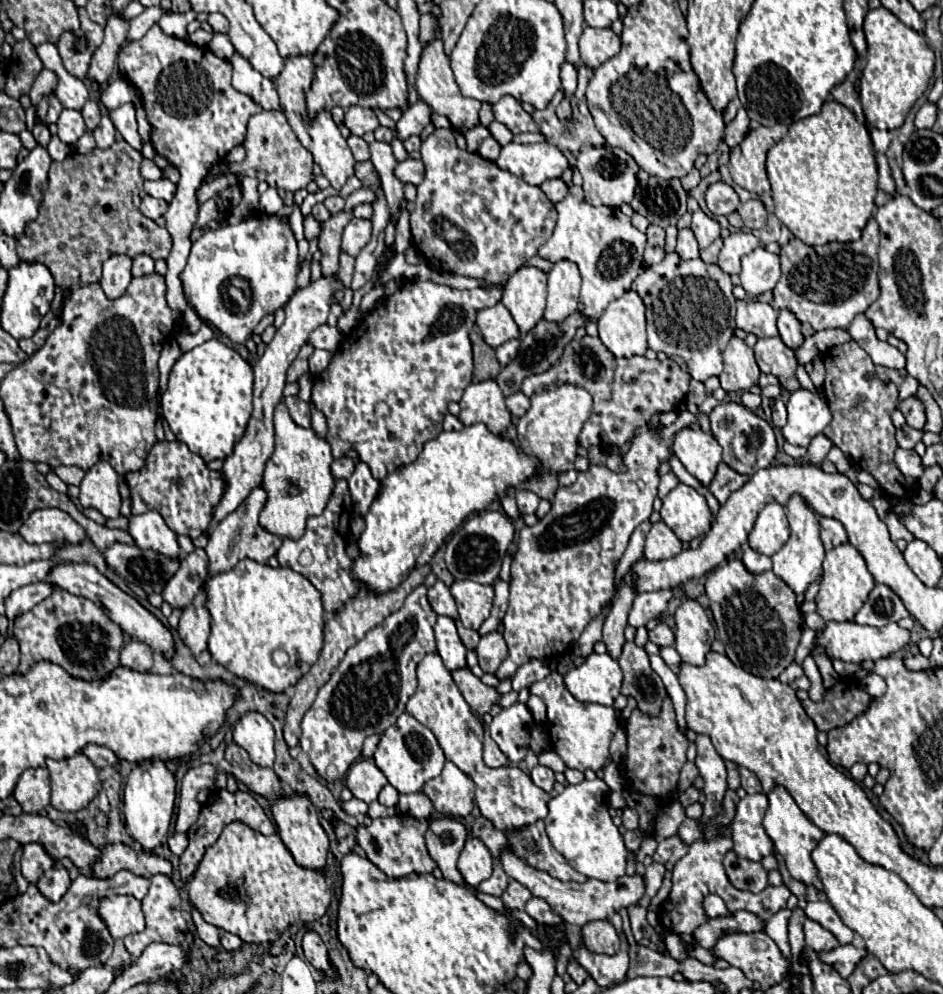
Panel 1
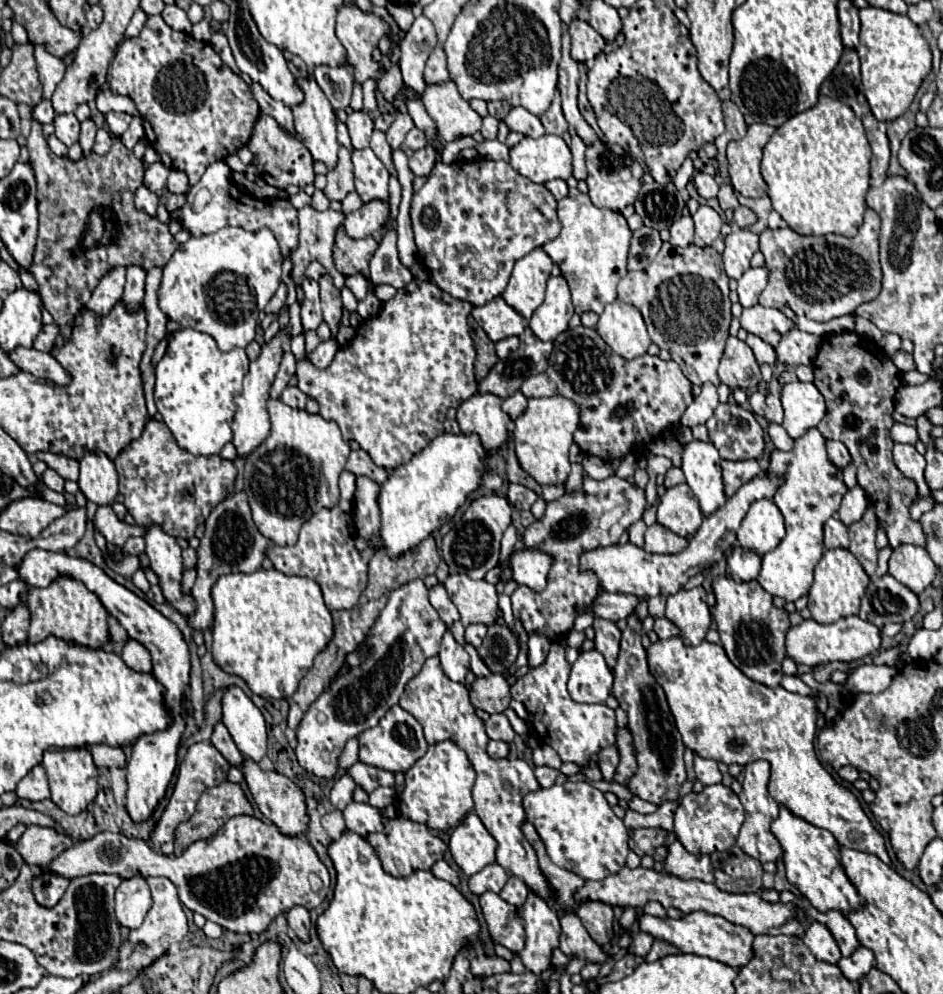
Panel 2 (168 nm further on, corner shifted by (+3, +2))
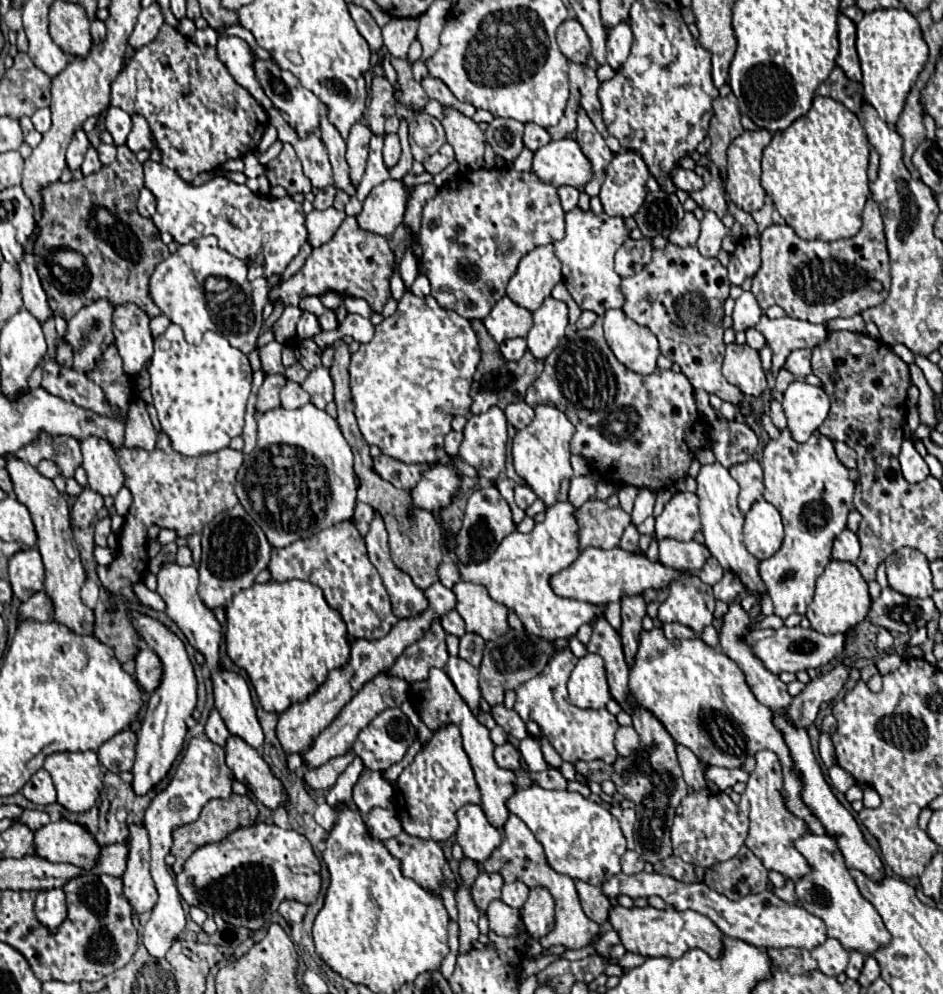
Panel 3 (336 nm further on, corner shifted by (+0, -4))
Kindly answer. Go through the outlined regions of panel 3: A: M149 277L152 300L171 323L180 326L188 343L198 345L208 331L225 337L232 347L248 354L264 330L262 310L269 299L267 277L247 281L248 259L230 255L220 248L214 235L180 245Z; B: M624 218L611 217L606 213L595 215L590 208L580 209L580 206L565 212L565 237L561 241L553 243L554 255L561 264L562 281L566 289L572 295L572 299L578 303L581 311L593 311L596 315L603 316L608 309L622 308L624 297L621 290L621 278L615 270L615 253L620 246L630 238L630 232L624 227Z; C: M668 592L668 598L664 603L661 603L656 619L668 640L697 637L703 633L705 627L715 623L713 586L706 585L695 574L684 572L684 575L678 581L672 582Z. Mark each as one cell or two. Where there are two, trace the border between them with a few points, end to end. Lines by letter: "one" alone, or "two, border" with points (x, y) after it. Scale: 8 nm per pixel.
A: one
B: one
C: two, border (660, 624), (680, 622), (688, 626), (697, 635)

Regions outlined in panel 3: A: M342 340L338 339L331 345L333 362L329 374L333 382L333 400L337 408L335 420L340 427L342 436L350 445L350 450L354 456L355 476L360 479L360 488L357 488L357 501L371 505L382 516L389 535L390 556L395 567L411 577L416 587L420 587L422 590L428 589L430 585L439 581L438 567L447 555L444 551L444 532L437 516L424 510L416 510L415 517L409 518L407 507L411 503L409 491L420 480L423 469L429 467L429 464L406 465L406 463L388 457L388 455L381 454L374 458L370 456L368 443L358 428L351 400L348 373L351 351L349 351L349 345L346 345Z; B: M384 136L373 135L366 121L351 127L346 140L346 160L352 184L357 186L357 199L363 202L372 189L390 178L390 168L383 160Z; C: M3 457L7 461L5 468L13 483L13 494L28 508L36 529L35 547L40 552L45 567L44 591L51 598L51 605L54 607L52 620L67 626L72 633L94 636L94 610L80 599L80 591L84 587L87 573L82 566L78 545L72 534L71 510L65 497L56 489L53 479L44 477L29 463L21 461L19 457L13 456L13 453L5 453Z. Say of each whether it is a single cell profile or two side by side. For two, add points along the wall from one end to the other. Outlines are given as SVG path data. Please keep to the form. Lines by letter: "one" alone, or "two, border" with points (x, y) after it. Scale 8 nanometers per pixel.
A: two, border (373, 458), (371, 467), (384, 480), (408, 492)
B: two, border (373, 135), (368, 144), (365, 168), (357, 186)
C: one

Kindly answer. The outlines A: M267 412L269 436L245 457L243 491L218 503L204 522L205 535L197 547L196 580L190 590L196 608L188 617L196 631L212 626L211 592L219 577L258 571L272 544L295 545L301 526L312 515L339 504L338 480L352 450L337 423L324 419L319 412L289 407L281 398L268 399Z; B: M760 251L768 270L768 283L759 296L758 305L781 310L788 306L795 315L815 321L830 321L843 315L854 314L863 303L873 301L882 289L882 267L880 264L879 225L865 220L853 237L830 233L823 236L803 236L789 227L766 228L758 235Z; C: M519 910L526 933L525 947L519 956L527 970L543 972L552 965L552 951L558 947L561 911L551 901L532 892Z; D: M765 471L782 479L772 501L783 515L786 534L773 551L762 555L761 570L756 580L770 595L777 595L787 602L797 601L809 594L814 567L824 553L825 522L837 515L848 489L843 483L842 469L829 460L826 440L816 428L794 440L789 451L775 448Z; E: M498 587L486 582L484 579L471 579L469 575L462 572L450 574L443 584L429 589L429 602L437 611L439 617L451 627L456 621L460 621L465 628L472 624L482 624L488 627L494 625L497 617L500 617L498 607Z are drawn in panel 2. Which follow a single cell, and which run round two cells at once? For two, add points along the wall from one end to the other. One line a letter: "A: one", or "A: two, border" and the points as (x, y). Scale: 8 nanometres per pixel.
A: two, border (243, 489), (254, 524), (272, 543)
B: one
C: one
D: one
E: two, border (443, 584), (442, 586), (456, 608), (460, 620)

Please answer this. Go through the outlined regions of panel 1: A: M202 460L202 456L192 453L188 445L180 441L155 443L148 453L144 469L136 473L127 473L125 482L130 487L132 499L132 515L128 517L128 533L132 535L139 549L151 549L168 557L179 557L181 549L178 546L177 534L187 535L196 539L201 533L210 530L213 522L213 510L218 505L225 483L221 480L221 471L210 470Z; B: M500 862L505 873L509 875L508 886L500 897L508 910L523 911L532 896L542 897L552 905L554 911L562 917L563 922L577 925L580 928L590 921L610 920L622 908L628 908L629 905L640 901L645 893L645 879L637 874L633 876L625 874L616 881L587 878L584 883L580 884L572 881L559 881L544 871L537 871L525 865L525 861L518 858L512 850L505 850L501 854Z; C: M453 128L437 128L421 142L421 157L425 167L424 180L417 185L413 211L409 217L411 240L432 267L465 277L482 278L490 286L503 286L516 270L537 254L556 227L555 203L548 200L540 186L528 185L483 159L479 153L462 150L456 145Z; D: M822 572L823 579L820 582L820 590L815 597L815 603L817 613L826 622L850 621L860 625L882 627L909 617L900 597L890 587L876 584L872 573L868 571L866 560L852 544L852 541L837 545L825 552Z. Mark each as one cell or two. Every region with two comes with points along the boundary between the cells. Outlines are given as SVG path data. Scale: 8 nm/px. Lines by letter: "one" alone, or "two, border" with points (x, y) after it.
A: two, border (132, 514), (148, 509), (155, 510), (176, 534)
B: two, border (509, 878), (511, 877), (521, 882), (533, 895)
C: one
D: two, border (877, 584), (868, 593), (868, 596), (855, 613), (853, 621)

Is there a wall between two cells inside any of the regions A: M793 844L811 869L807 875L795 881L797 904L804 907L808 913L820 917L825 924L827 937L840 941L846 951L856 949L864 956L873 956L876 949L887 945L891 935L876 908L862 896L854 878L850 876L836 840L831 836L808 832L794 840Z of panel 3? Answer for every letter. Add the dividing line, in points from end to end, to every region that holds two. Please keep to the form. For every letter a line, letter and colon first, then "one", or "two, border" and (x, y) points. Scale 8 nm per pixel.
A: one

